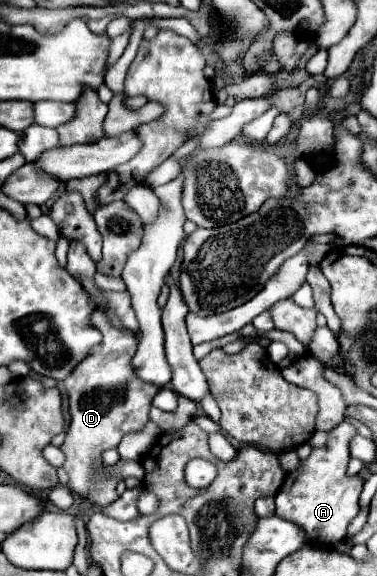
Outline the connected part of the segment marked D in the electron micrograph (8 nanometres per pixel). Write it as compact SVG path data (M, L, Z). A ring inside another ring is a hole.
M95 309L91 321L97 329L101 329L103 341L95 347L95 351L87 355L87 361L81 361L75 367L75 373L71 373L71 377L65 379L71 425L61 449L67 457L63 465L63 469L69 475L67 489L77 495L87 495L93 499L95 505L103 507L117 499L117 491L115 491L117 481L107 479L103 483L91 483L93 465L99 465L101 453L105 449L117 447L125 433L143 429L143 425L149 419L151 401L159 389L155 385L147 385L139 381L131 369L131 357L135 355L139 343L137 335L115 329L107 321L103 309Z

